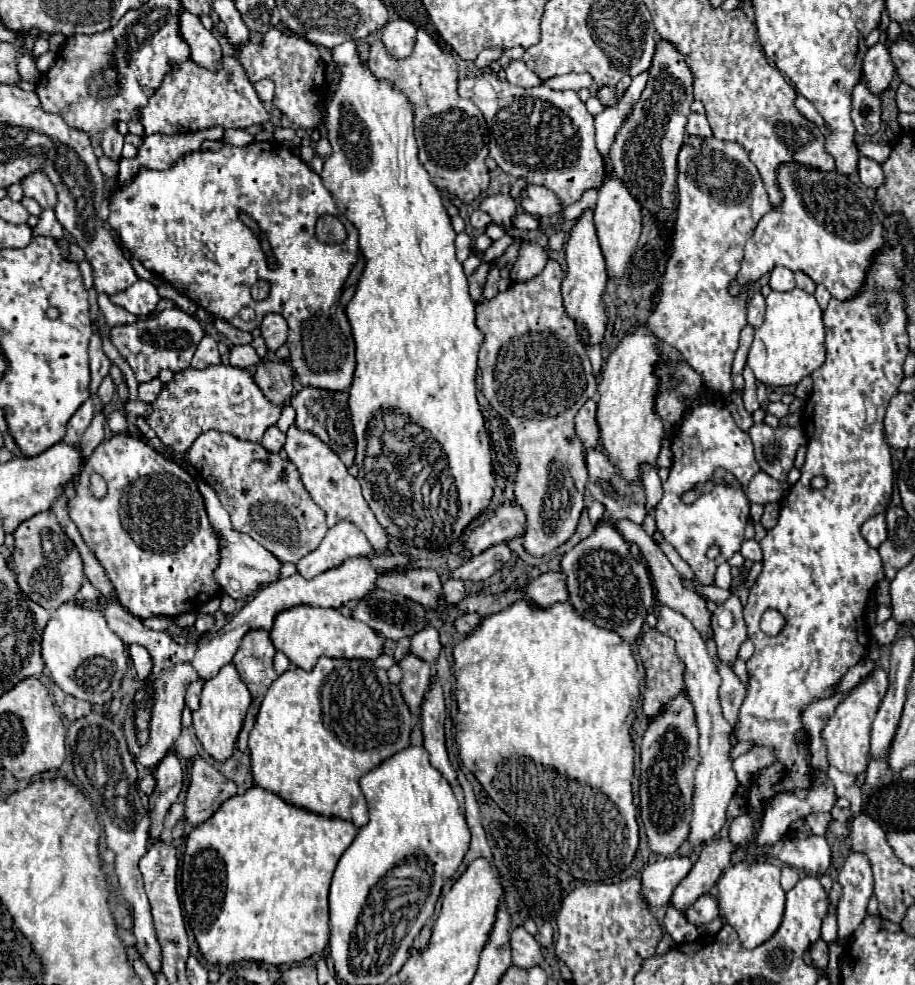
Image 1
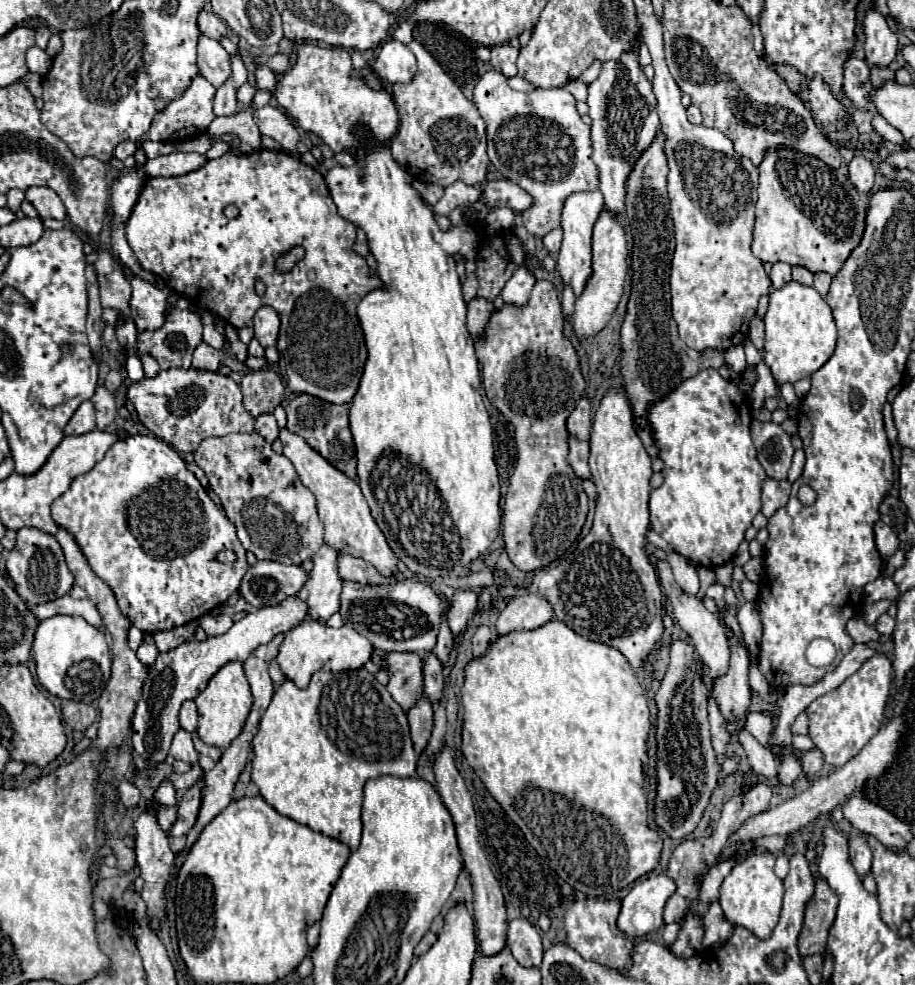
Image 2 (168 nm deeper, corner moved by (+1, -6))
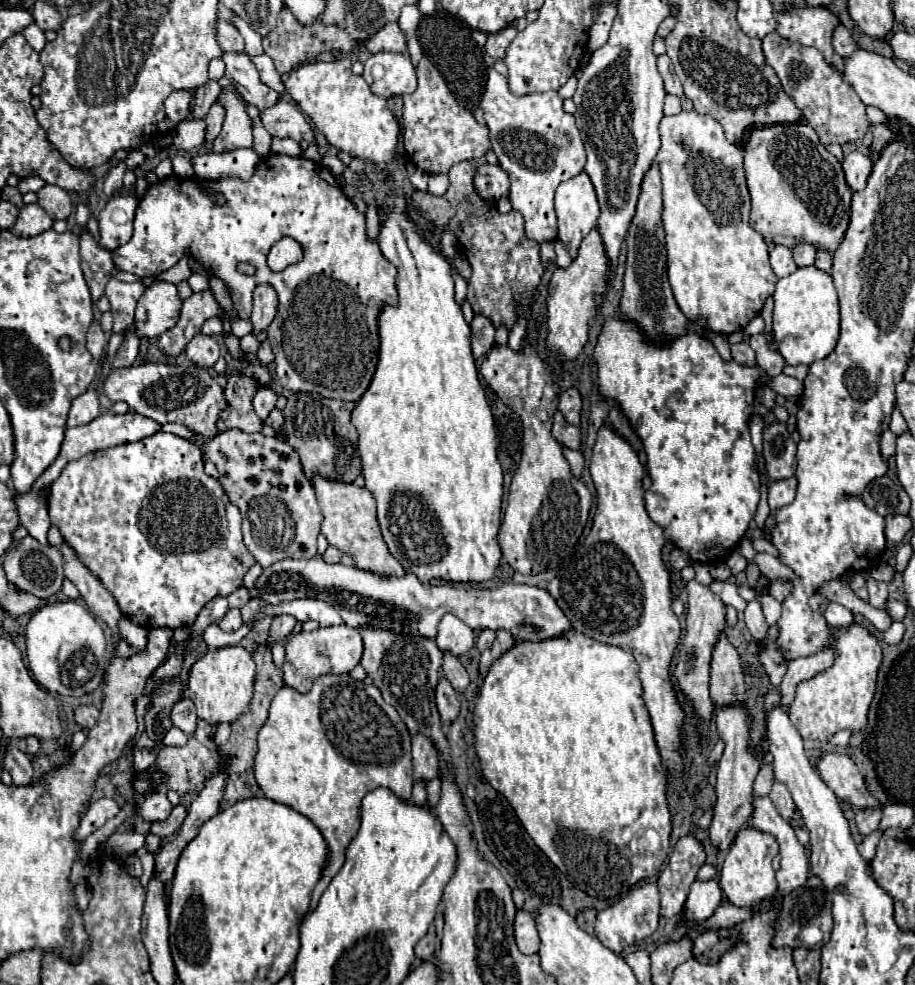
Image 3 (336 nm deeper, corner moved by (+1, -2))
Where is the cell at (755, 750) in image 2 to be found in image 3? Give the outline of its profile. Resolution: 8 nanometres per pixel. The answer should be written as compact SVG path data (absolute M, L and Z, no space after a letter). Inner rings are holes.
M773 782L773 788L771 788L769 798L773 800L777 812L779 812L787 822L791 822L797 806L795 806L795 802L793 802L789 790L785 790L785 784L781 784L781 782Z

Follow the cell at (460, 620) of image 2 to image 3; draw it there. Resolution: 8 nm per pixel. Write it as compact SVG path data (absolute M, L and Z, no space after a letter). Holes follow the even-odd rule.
M445 614L439 622L439 632L435 636L435 644L441 652L449 652L453 656L463 656L475 644L475 632L461 622L453 614Z

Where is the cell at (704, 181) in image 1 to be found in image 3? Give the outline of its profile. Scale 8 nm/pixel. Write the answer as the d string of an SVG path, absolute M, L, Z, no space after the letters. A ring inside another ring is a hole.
M695 110L665 116L659 124L659 134L661 148L655 156L655 164L659 166L663 180L661 222L667 248L667 276L673 296L689 320L705 316L713 332L731 334L743 330L761 312L777 282L777 276L769 266L767 244L749 224L751 202L743 174L743 148L725 138L717 120L697 114Z

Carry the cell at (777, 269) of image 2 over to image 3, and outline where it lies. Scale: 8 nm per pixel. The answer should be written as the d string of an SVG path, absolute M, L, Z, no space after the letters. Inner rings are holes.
M773 246L771 248L771 268L777 278L789 276L793 270L797 270L797 264L793 262L793 254L787 246Z

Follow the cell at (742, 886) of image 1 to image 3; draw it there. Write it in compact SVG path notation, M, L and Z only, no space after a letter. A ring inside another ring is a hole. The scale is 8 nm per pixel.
M747 826L737 832L737 836L731 844L731 850L723 862L721 874L719 874L721 890L733 906L741 906L741 908L755 906L757 902L761 902L761 898L767 898L769 894L773 894L777 890L775 870L771 866L771 862L777 854L779 854L779 844L771 834L761 832L755 826Z

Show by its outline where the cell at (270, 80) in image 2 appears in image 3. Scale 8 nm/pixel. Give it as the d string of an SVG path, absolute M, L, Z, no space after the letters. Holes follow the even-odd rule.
M233 16L231 24L239 30L239 34L245 38L245 52L249 56L257 56L263 54L263 46L261 46L261 36L249 26L249 22L245 22L241 16Z

